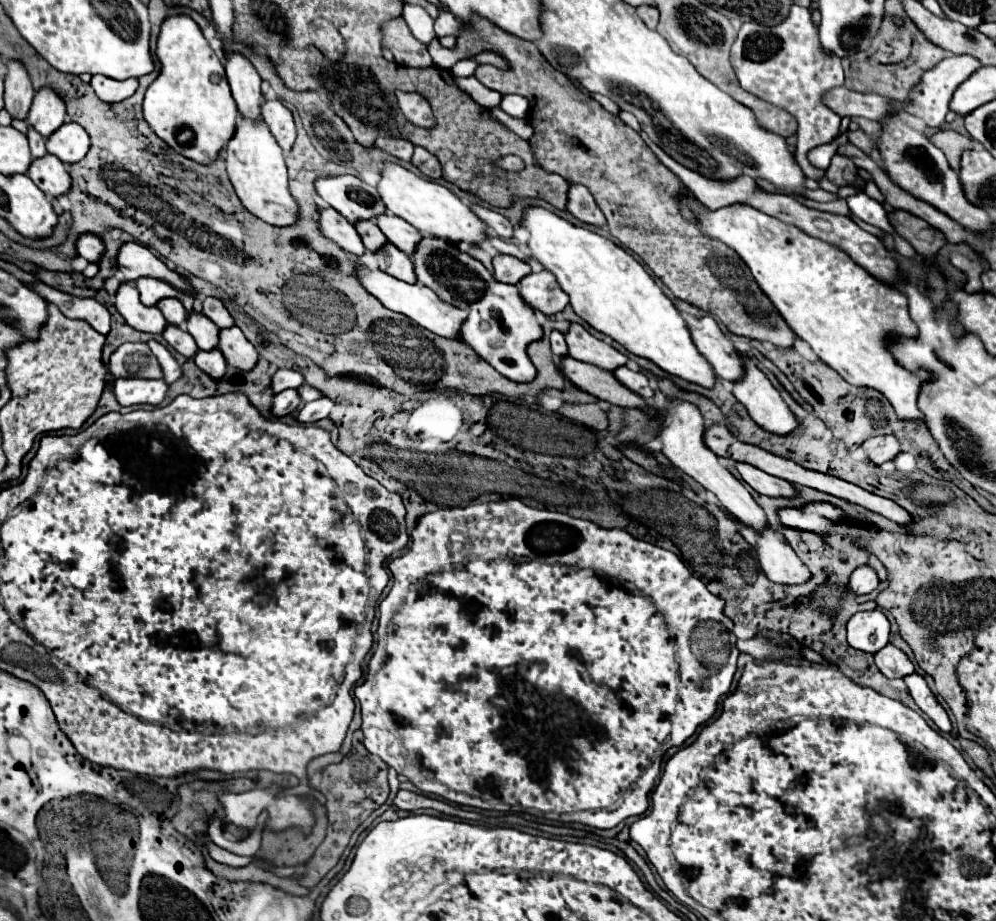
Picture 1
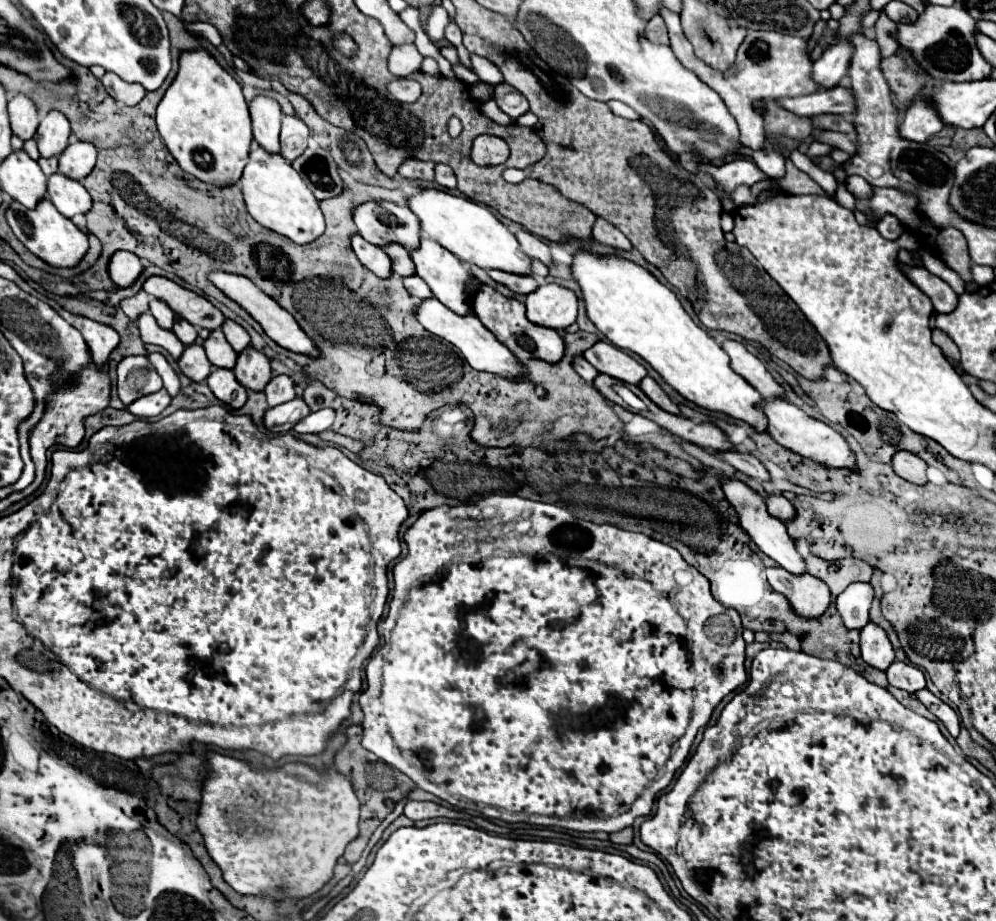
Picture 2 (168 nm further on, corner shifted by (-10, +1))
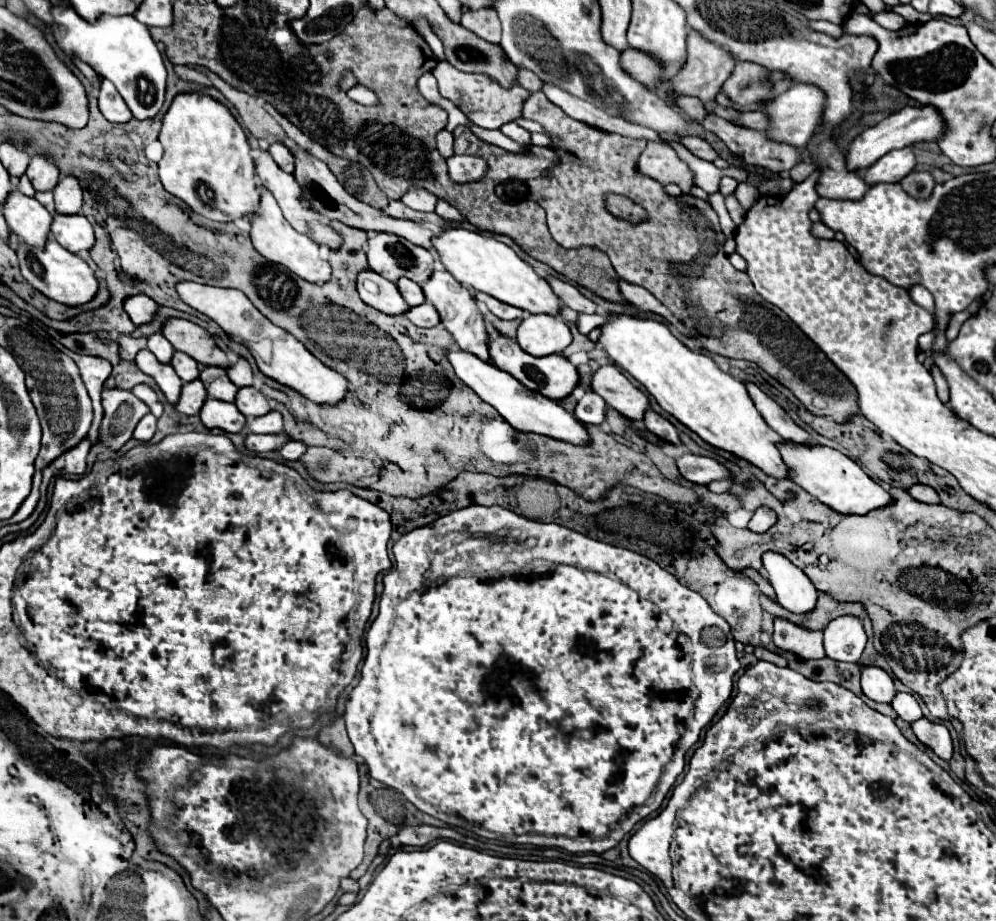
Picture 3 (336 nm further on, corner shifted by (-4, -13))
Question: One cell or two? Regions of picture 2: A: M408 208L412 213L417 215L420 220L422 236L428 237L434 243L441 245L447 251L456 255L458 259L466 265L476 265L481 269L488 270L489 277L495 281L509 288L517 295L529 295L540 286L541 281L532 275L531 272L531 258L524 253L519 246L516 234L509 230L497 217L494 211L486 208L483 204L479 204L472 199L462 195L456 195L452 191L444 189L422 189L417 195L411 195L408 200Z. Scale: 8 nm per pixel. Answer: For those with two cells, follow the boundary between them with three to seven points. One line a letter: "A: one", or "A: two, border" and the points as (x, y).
A: two, border (488, 270), (500, 269), (504, 272), (522, 275), (531, 274)

